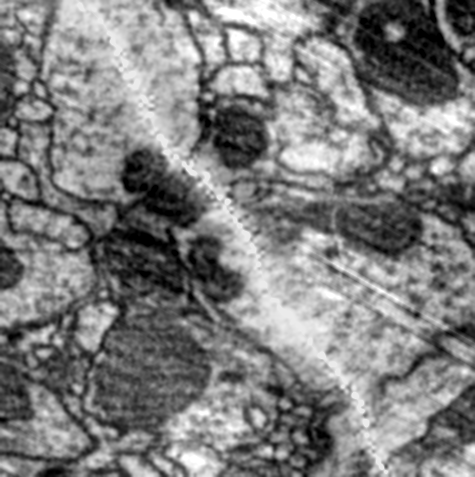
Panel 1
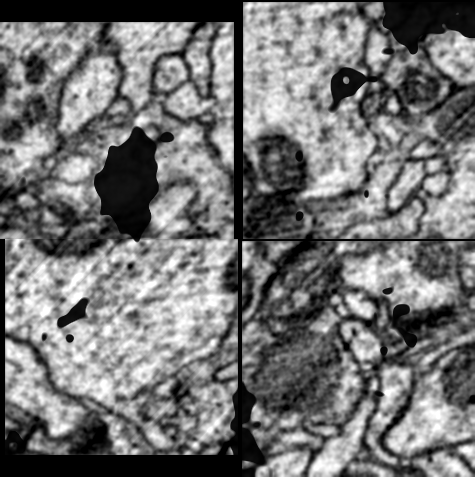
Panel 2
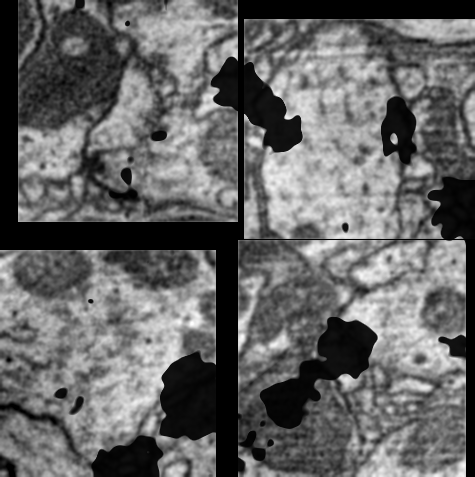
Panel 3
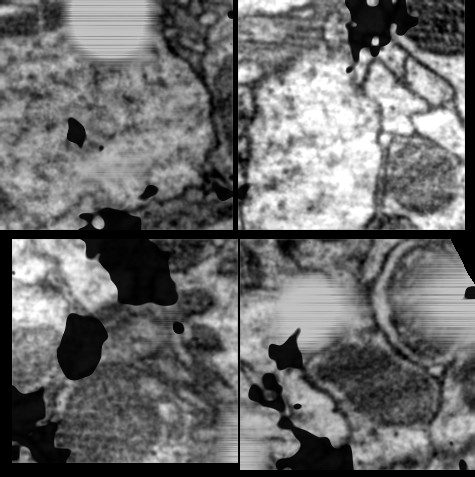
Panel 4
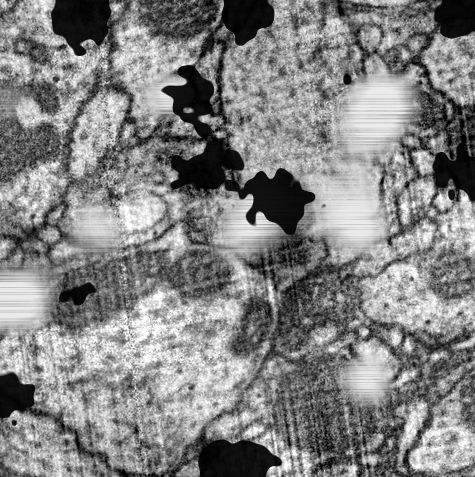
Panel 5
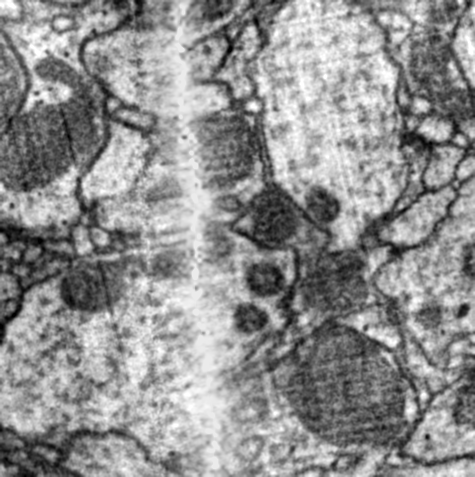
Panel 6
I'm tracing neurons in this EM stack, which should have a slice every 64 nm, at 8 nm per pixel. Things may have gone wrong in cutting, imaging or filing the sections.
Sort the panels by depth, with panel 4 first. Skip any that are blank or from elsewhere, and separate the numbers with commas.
4, 6, 3, 1, 5, 2

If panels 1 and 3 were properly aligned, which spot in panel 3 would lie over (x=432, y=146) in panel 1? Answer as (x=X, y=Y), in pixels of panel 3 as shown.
(x=41, y=163)

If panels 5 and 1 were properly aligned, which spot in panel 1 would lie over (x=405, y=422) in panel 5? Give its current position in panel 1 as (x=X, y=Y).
(x=77, y=398)

